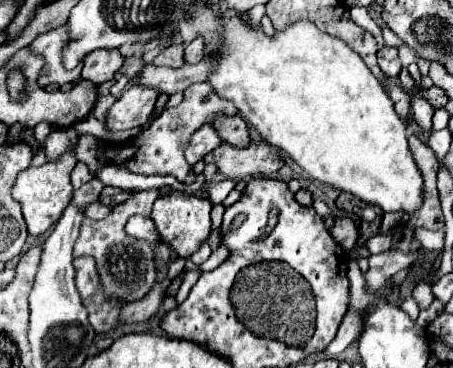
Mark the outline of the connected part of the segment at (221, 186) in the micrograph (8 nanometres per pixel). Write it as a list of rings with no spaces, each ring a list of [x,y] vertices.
[[[222,179],[222,181],[212,181],[212,183],[204,183],[202,189],[208,191],[208,197],[212,203],[222,203],[226,199],[226,195],[234,189],[234,181],[232,179]]]

